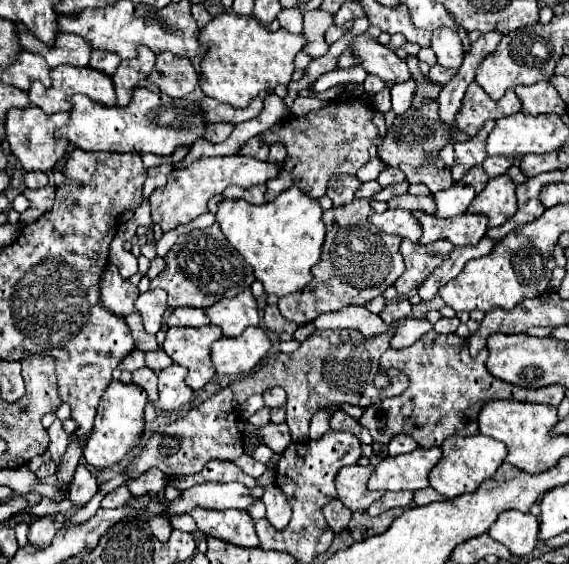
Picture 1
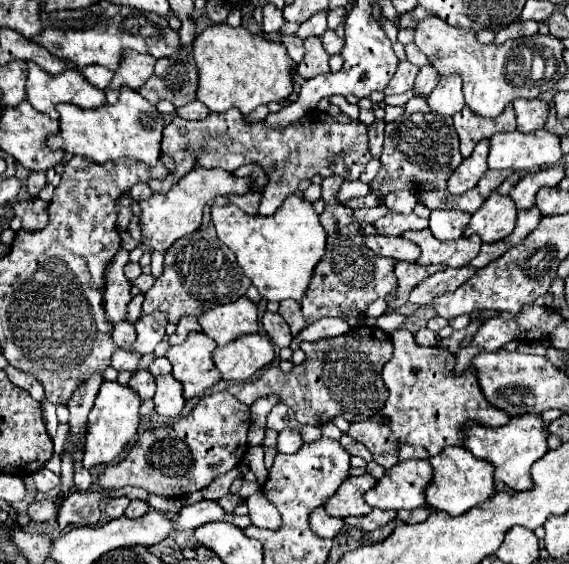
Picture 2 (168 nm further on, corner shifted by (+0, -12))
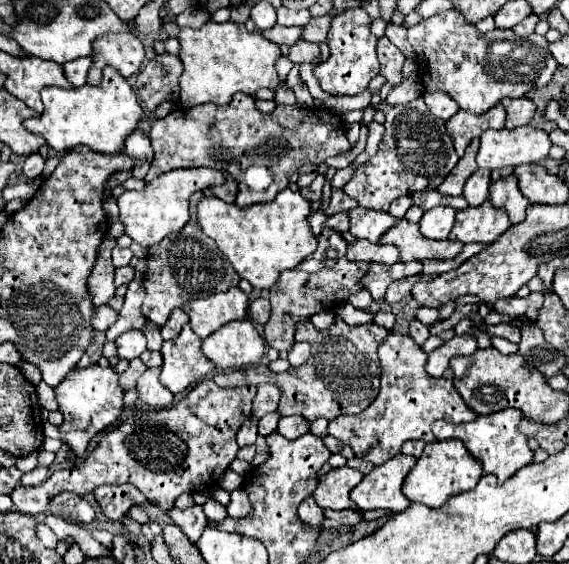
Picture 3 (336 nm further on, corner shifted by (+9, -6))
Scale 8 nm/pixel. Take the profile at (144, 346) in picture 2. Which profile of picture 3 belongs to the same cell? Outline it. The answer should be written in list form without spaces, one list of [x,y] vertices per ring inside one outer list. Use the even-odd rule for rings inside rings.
[[[129,330],[115,340],[119,360],[133,360],[145,352],[145,336],[139,330]]]

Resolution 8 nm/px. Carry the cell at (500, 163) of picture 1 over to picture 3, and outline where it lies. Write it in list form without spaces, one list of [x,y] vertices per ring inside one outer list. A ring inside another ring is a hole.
[[[479,170],[479,172],[471,174],[471,178],[469,178],[469,182],[465,184],[465,190],[463,190],[463,196],[467,198],[469,206],[479,206],[489,198],[489,184],[491,184],[489,172]]]

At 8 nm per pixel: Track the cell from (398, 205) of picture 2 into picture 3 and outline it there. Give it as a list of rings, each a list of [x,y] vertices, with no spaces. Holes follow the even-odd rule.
[[[411,196],[397,198],[397,200],[391,204],[391,208],[389,208],[389,214],[391,214],[391,216],[395,216],[395,218],[403,218],[403,216],[405,216],[405,212],[407,212],[411,206],[413,206],[413,200],[411,200]]]

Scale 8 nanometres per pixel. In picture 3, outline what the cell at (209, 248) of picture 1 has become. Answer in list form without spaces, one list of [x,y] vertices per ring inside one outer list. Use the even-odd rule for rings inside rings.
[[[201,190],[191,196],[189,200],[191,220],[179,234],[171,234],[163,242],[159,242],[159,246],[149,248],[147,270],[143,278],[143,286],[145,286],[143,316],[157,326],[163,326],[167,322],[173,308],[181,308],[187,302],[197,300],[197,298],[207,298],[211,294],[225,292],[237,286],[241,280],[239,274],[229,264],[229,260],[219,252],[217,244],[211,238],[207,238],[197,226],[195,208],[201,198],[203,198]]]

